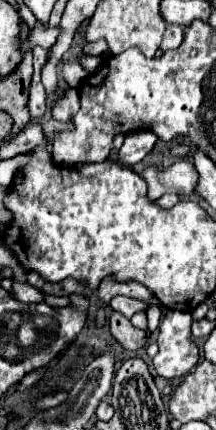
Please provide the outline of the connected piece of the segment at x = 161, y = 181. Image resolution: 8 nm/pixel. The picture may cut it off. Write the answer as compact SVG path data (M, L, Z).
M179 160L165 170L155 170L147 166L141 174L149 184L149 198L157 200L163 194L179 194L191 196L193 184L197 184L197 174L193 172L193 164Z

